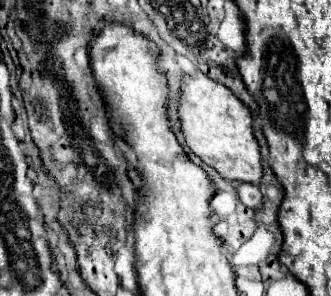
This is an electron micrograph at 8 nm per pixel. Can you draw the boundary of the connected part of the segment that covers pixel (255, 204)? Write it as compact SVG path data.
M240 184L238 186L238 196L242 200L244 206L256 210L256 208L262 208L262 192L258 190L258 186L254 184Z

